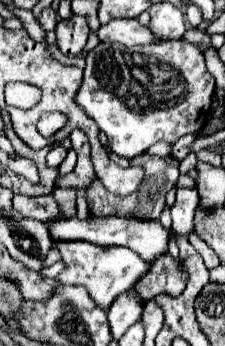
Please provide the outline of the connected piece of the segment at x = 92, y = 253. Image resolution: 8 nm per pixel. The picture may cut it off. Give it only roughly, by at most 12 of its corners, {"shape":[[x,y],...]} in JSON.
{"shape":[[56,242],[62,284],[104,310],[150,266],[126,248]]}

